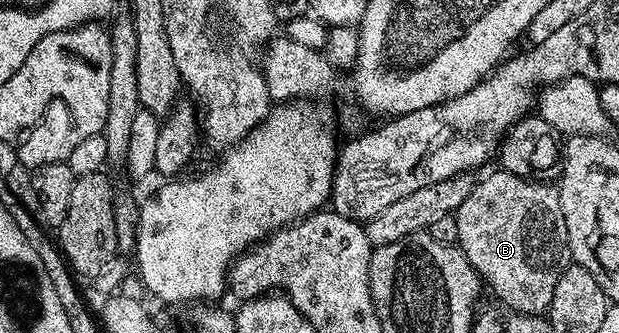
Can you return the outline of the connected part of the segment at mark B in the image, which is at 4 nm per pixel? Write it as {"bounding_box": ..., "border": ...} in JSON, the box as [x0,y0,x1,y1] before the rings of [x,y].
{"bounding_box":[453,171,571,317],"border":[[[505,171],[490,173],[486,178],[475,180],[472,191],[464,203],[460,203],[457,213],[453,214],[454,229],[458,232],[457,248],[462,250],[462,254],[472,263],[472,267],[478,272],[479,278],[485,283],[488,289],[492,289],[496,296],[507,305],[510,313],[527,313],[533,317],[545,314],[552,303],[552,291],[556,291],[556,283],[560,283],[560,275],[566,269],[571,260],[570,240],[568,239],[568,227],[564,223],[564,211],[560,207],[560,195],[558,194],[558,185],[547,183],[545,181],[530,181],[526,177],[517,177]]]}

